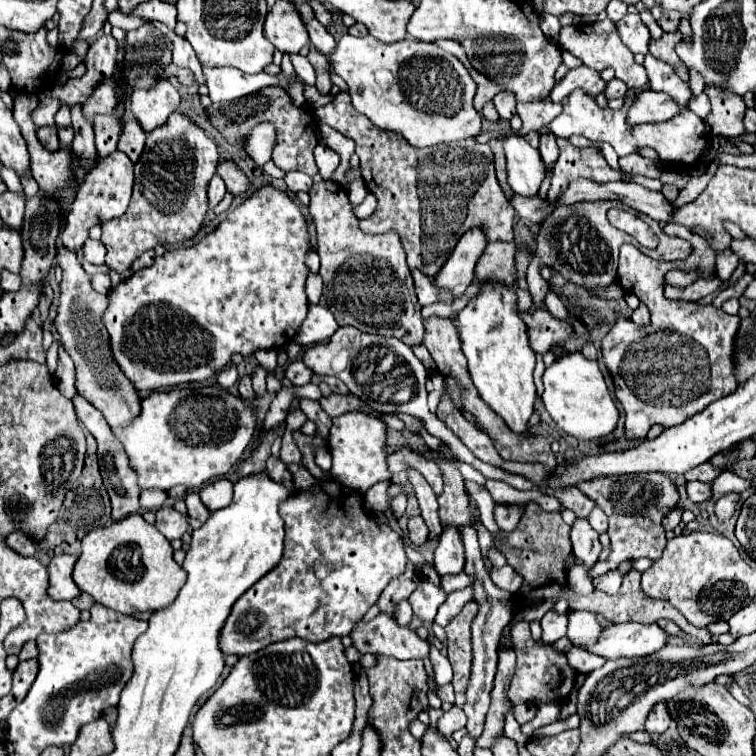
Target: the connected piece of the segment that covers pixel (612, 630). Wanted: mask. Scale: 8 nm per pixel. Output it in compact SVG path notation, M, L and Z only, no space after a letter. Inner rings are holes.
M620 623L604 627L596 643L586 645L584 649L602 655L606 659L622 659L622 657L646 657L656 653L666 645L666 633L656 625L640 625L640 623Z

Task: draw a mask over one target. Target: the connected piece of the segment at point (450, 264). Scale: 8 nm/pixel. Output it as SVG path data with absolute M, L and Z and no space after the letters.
M470 229L468 233L464 233L450 259L442 265L442 271L438 271L438 275L434 277L434 285L438 289L448 289L454 301L460 299L468 285L474 281L474 267L484 247L486 239L480 229Z

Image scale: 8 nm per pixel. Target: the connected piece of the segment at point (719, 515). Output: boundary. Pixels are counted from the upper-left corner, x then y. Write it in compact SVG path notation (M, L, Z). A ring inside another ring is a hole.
M726 493L724 497L718 499L718 503L714 505L714 515L716 519L722 523L722 521L728 521L734 511L736 511L736 505L740 501L740 493Z

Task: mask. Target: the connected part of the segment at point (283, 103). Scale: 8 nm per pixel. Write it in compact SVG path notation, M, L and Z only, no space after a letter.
M264 87L262 91L248 95L246 101L234 101L234 103L218 103L206 107L206 117L210 125L220 131L230 145L236 145L238 149L246 151L246 135L252 131L252 127L260 125L262 121L268 121L276 129L276 145L272 149L272 161L276 167L288 171L304 171L310 177L318 173L318 167L314 163L312 149L318 145L316 127L318 121L312 115L308 107L296 107L292 103L292 97L282 87Z

